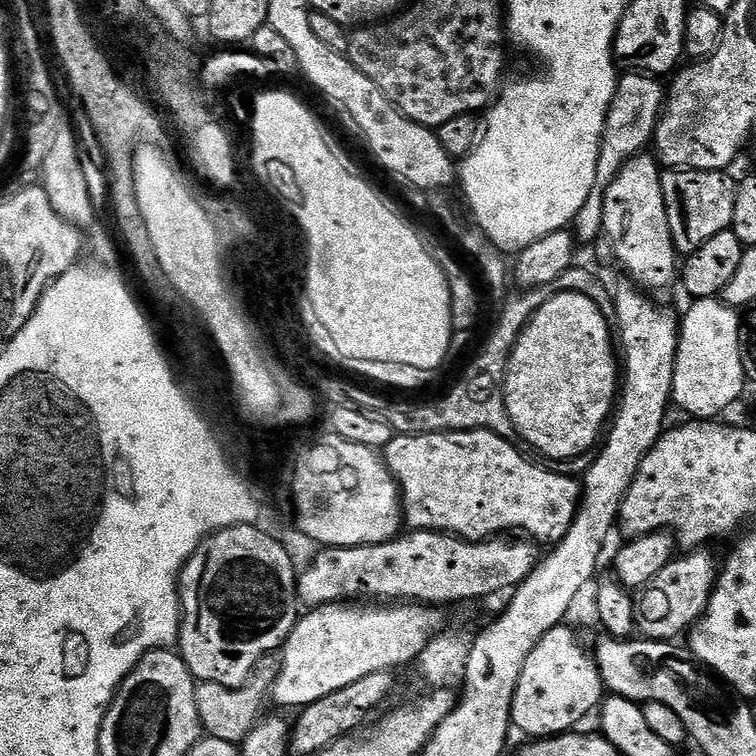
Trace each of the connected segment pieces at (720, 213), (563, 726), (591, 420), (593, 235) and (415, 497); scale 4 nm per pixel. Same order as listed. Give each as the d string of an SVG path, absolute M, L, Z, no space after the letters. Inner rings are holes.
M674 168L661 171L662 198L666 198L666 218L670 218L670 234L677 253L687 254L698 250L703 244L710 242L710 238L714 238L714 234L722 234L731 229L737 181L731 180L728 175L727 171L707 172L693 168Z
M561 626L550 630L534 646L516 683L512 703L512 728L525 732L528 738L551 738L567 734L588 715L595 713L605 699L606 689L595 659L580 645L580 640Z
M563 292L550 297L541 308L536 309L531 322L512 348L508 373L504 379L506 410L516 428L517 437L521 441L524 439L530 447L537 448L541 457L572 460L576 456L591 453L613 415L618 400L618 356L612 353L614 332L609 317L607 320L604 316L607 316L605 309L590 302L588 296Z
M628 70L616 81L616 93L610 102L610 110L604 123L596 181L590 190L590 198L582 202L582 210L578 210L570 225L571 231L581 245L592 246L601 239L604 231L604 195L614 182L618 170L622 170L622 166L630 157L641 155L647 149L644 147L647 144L649 147L653 143L666 99L665 85L663 83L660 85L656 80L659 79L655 75L639 70Z
M487 428L470 430L469 432L435 432L434 434L418 434L417 436L401 436L396 434L392 441L382 449L385 464L392 471L400 486L402 497L402 507L407 527L421 532L447 532L454 536L459 536L461 540L475 540L477 542L495 537L497 534L523 534L541 545L555 546L560 543L560 539L570 530L574 522L576 512L580 508L580 498L582 495L582 484L575 476L566 474L554 474L546 470L539 463L527 460L522 453L516 449L517 445L511 440L503 440L497 432L490 432Z

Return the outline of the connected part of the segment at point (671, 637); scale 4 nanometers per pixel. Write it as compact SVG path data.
M692 550L684 554L684 557L681 555L672 559L666 566L662 566L662 570L658 570L658 574L654 574L654 578L650 578L650 582L646 582L644 588L635 593L636 627L641 637L672 642L680 638L676 636L682 635L687 630L688 624L695 625L703 617L704 611L708 609L712 591L716 589L718 575L718 560L716 564L715 558L704 551L708 550Z

